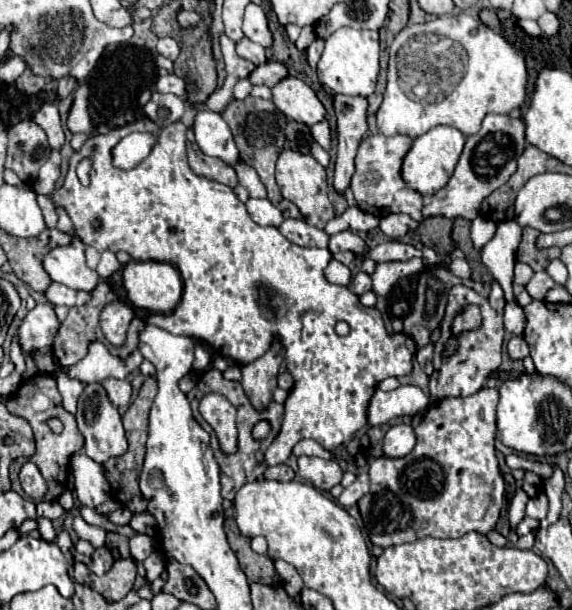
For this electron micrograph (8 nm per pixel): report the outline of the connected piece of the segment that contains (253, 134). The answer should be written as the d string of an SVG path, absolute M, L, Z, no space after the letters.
M249 96L245 100L233 100L227 110L221 114L225 118L225 122L229 124L231 132L235 134L235 142L237 142L237 148L239 148L239 156L241 156L241 162L249 164L251 168L257 170L261 182L265 184L267 188L267 198L271 204L275 204L281 214L285 218L297 218L297 220L305 220L303 214L299 212L299 208L285 200L279 192L279 186L275 182L275 162L283 150L283 144L285 144L285 124L287 124L287 118L285 114L273 104L273 100L263 100L263 98L255 98L255 96Z

